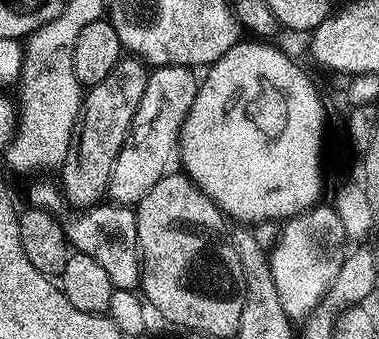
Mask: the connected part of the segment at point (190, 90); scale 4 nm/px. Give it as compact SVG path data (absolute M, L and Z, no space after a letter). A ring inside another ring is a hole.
M161 65L148 72L145 95L141 95L137 115L133 115L133 123L129 127L125 143L117 155L117 163L113 163L113 175L109 175L107 197L114 204L134 207L139 204L141 199L145 199L145 195L149 195L149 190L156 183L161 183L161 179L165 179L165 175L180 172L179 132L193 107L193 99L197 99L197 91L201 84L200 74L195 73L198 72L189 65Z

